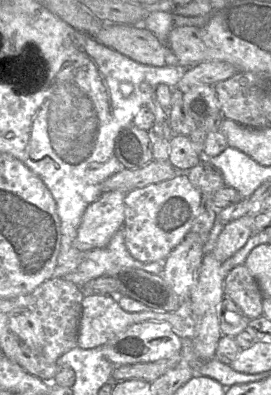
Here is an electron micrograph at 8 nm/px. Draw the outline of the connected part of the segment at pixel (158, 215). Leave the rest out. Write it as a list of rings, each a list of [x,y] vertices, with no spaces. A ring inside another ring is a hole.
[[[183,173],[172,179],[127,192],[124,198],[124,222],[121,230],[130,255],[143,263],[164,261],[190,231],[199,213],[202,195],[189,181],[188,175]]]

